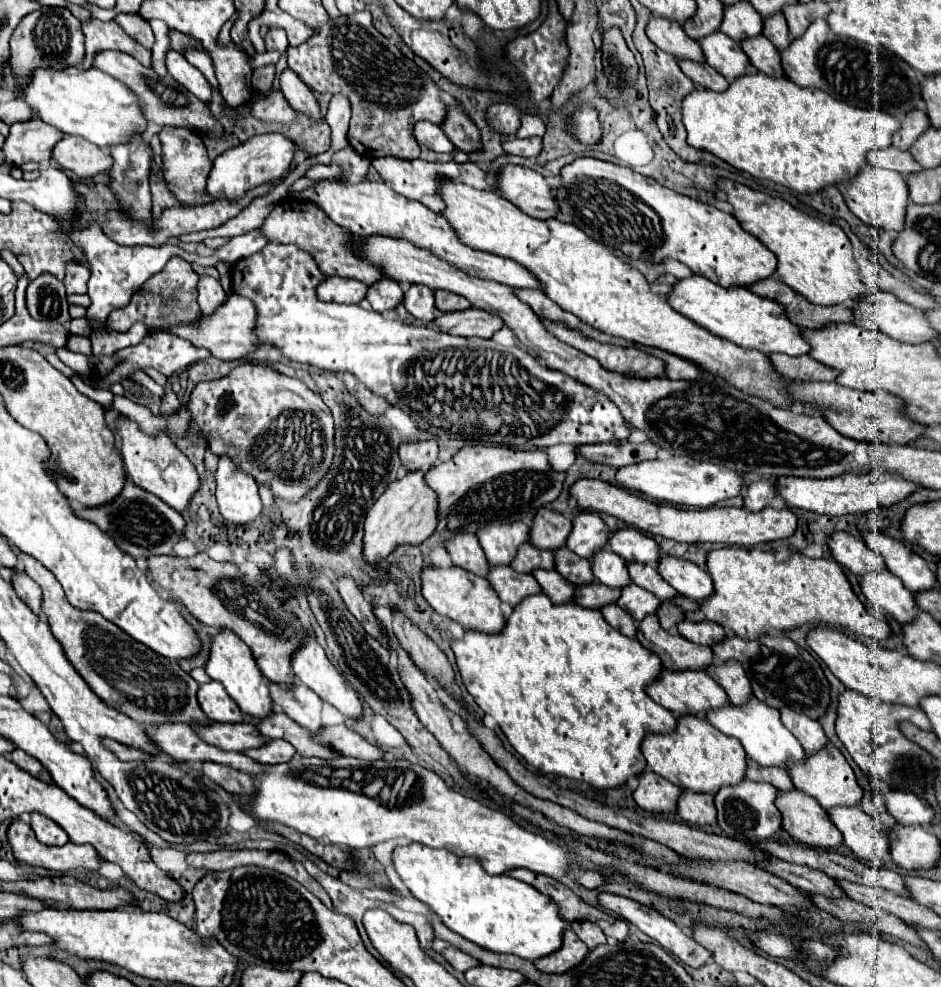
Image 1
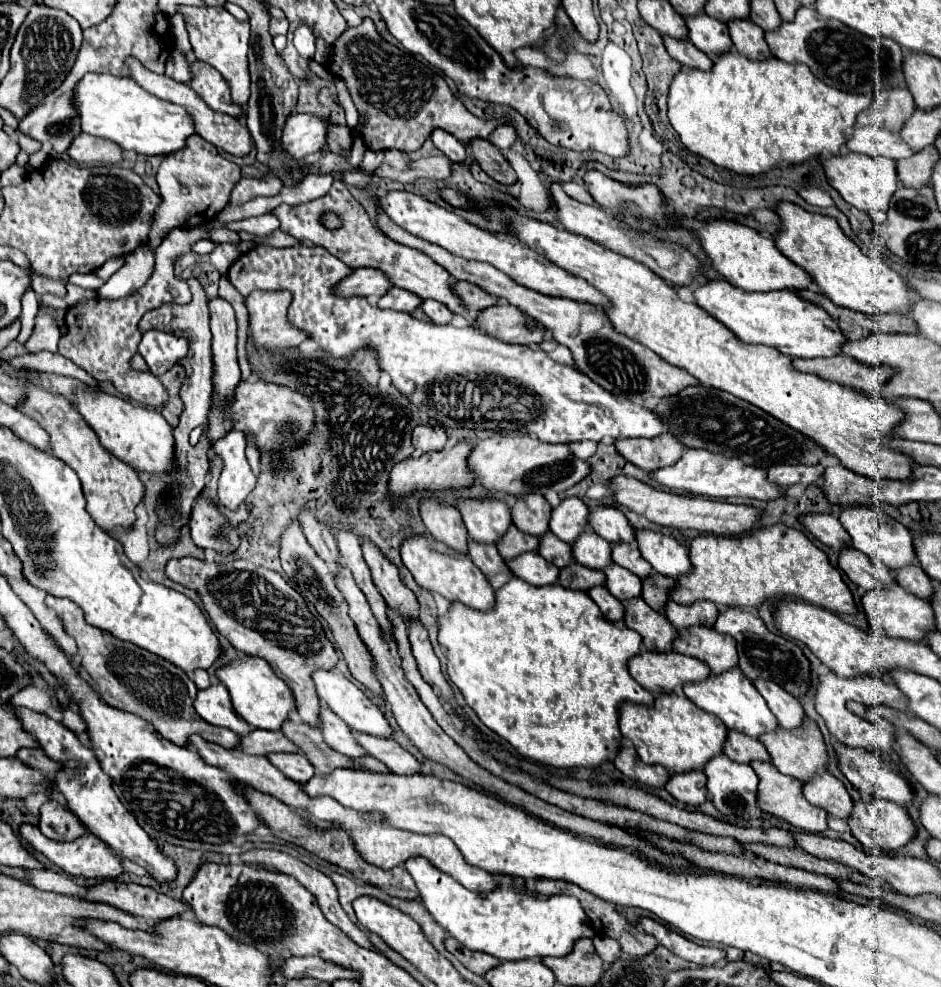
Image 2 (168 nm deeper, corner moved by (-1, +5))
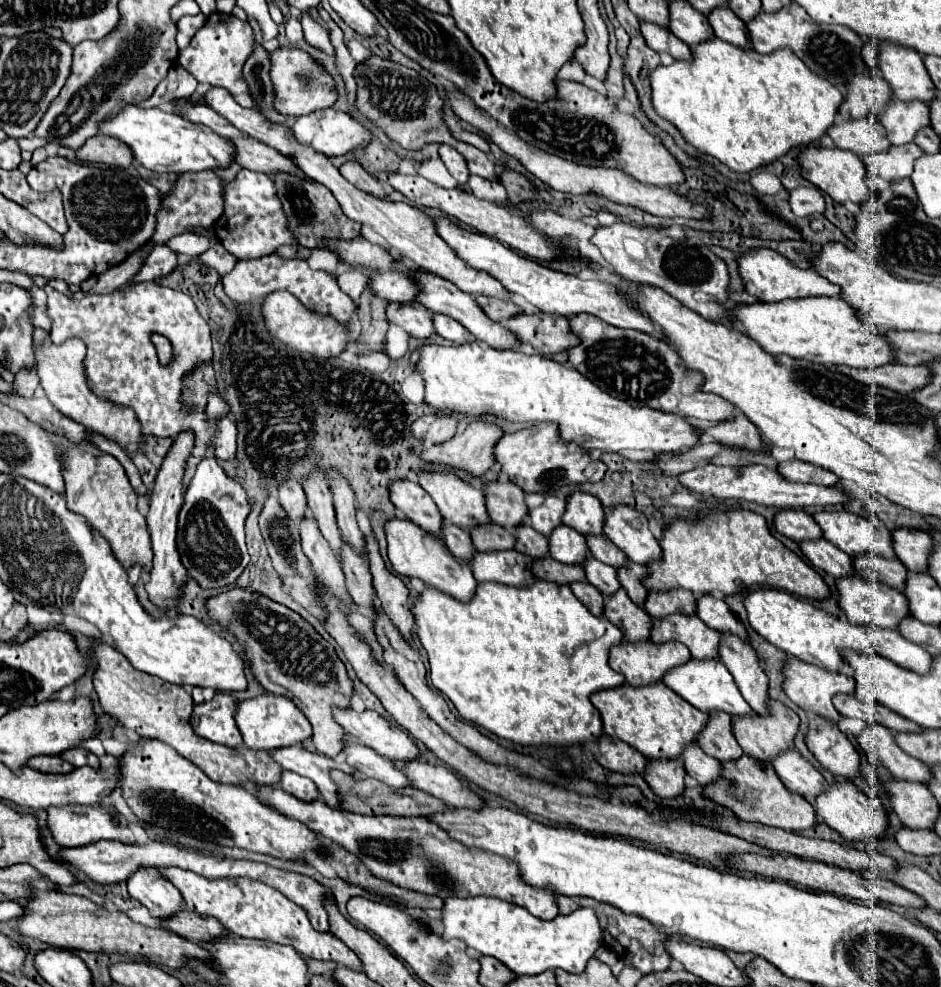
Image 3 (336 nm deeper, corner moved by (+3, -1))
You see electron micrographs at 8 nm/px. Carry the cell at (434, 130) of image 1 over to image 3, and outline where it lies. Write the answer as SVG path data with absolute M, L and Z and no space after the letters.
M441 144L441 146L439 146L439 156L441 156L445 168L449 170L449 174L451 174L457 182L463 182L463 184L465 184L467 178L469 178L469 168L467 168L467 164L465 164L465 158L463 158L455 148L451 148L451 146L447 146L447 144Z

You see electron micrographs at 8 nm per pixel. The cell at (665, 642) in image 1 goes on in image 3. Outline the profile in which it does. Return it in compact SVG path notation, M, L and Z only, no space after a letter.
M625 590L609 596L609 600L605 602L605 616L623 632L629 642L643 642L651 638L651 616L641 606L631 602Z

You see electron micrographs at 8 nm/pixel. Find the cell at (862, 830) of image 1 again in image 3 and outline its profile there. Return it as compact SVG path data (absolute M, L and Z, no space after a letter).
M797 750L777 756L773 768L787 790L793 790L811 804L815 804L815 798L825 790L825 778Z

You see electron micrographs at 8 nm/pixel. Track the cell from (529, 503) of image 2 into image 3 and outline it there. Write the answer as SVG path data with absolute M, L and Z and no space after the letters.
M491 482L485 490L487 510L495 524L515 530L527 522L529 508L525 504L525 492L513 482Z

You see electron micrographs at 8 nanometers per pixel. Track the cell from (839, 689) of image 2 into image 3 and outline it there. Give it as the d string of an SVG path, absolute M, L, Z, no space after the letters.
M789 660L789 664L785 666L785 682L783 688L787 692L787 696L805 712L811 712L815 716L821 716L829 722L839 724L839 712L833 708L833 696L835 694L853 694L855 692L855 680L847 674L841 672L827 672L819 666L807 664L807 662L797 662L797 660Z

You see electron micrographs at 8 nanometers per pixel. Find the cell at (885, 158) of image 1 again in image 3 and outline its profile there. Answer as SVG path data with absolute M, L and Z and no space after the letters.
M877 118L835 124L827 134L833 138L837 148L851 150L861 158L877 152L887 152L891 148L891 144L887 142L887 134L883 134L883 126L879 126Z

